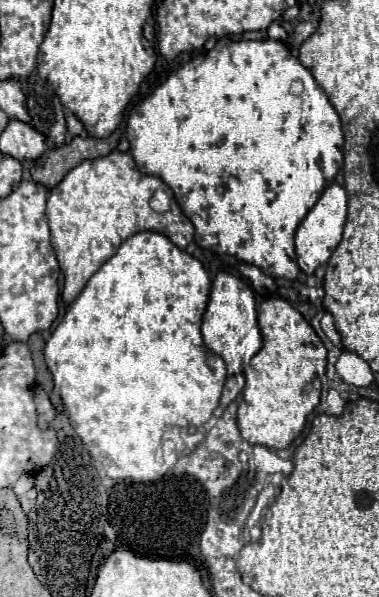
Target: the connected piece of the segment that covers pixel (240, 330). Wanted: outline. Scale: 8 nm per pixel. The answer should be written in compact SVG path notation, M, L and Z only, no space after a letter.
M220 272L215 276L210 301L202 319L202 339L210 351L224 359L228 377L244 373L250 359L260 351L262 335L256 321L256 301L252 287L242 277Z

